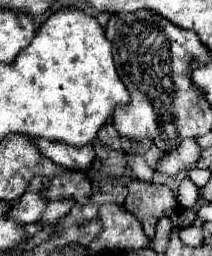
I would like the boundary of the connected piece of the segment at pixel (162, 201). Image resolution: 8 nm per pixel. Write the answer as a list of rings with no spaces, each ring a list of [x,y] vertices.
[[[129,180],[127,188],[129,188],[129,196],[125,208],[131,214],[135,214],[137,220],[143,224],[147,238],[153,238],[157,220],[161,216],[173,216],[175,212],[173,208],[179,208],[171,188],[141,180]]]

